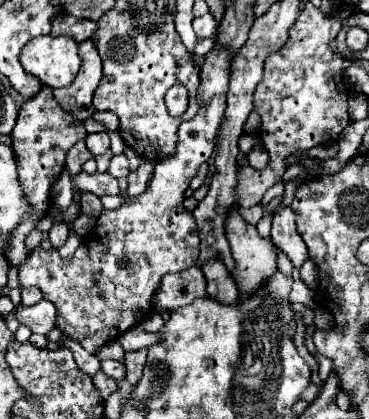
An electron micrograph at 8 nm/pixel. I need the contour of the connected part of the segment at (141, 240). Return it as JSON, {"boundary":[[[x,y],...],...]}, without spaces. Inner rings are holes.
{"boundary":[[[215,49],[205,55],[205,63],[201,67],[201,89],[197,93],[199,111],[195,113],[193,119],[183,121],[179,125],[175,155],[163,157],[161,161],[155,163],[153,177],[149,179],[149,185],[141,195],[129,199],[125,205],[121,205],[115,211],[103,211],[97,219],[93,233],[83,239],[83,243],[73,253],[73,257],[63,259],[55,249],[45,251],[41,247],[35,247],[29,253],[27,261],[19,265],[19,285],[41,289],[43,297],[53,301],[53,305],[57,307],[57,329],[67,333],[73,341],[79,341],[81,347],[87,349],[89,353],[95,353],[103,345],[115,341],[119,335],[139,325],[151,313],[153,295],[161,285],[163,275],[179,273],[187,267],[193,267],[199,259],[197,225],[191,211],[183,207],[183,199],[201,163],[205,163],[215,149],[215,137],[225,111],[225,91],[227,91],[229,71],[231,71],[229,59],[231,57],[229,53],[225,53],[225,49]]]}

